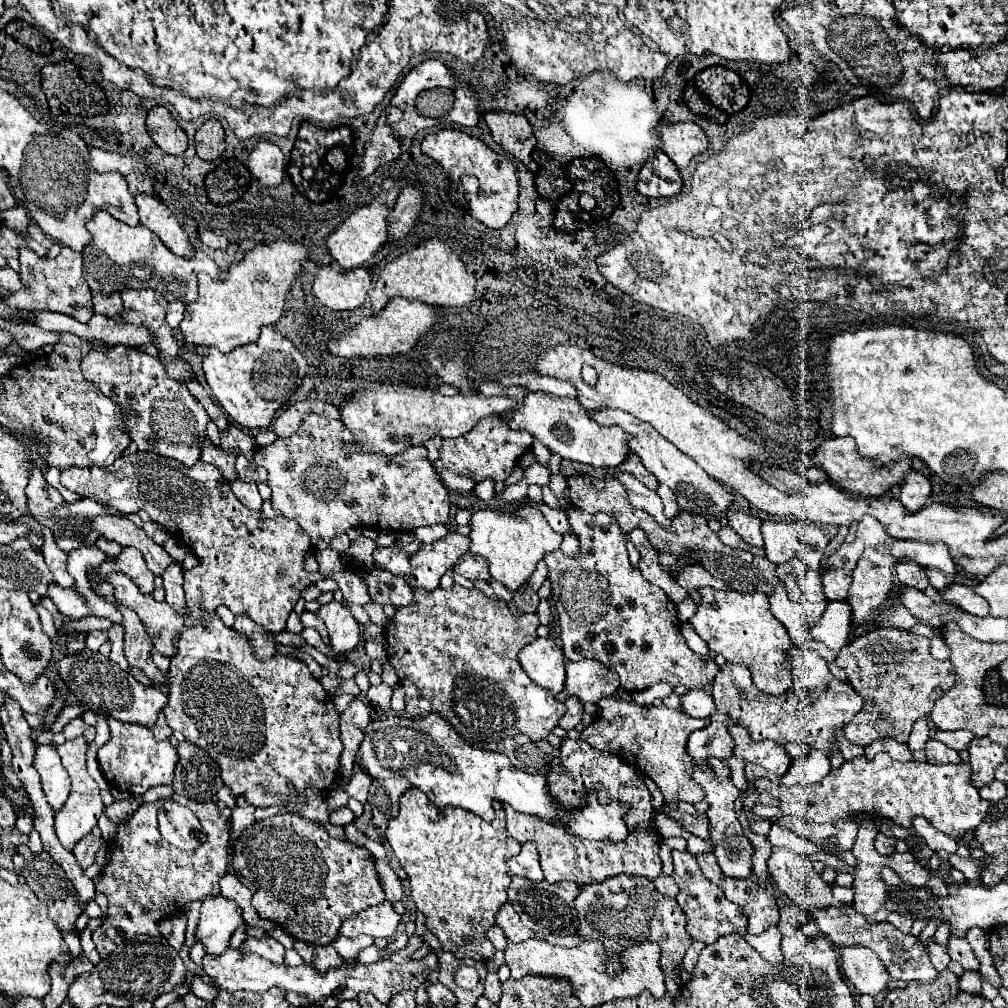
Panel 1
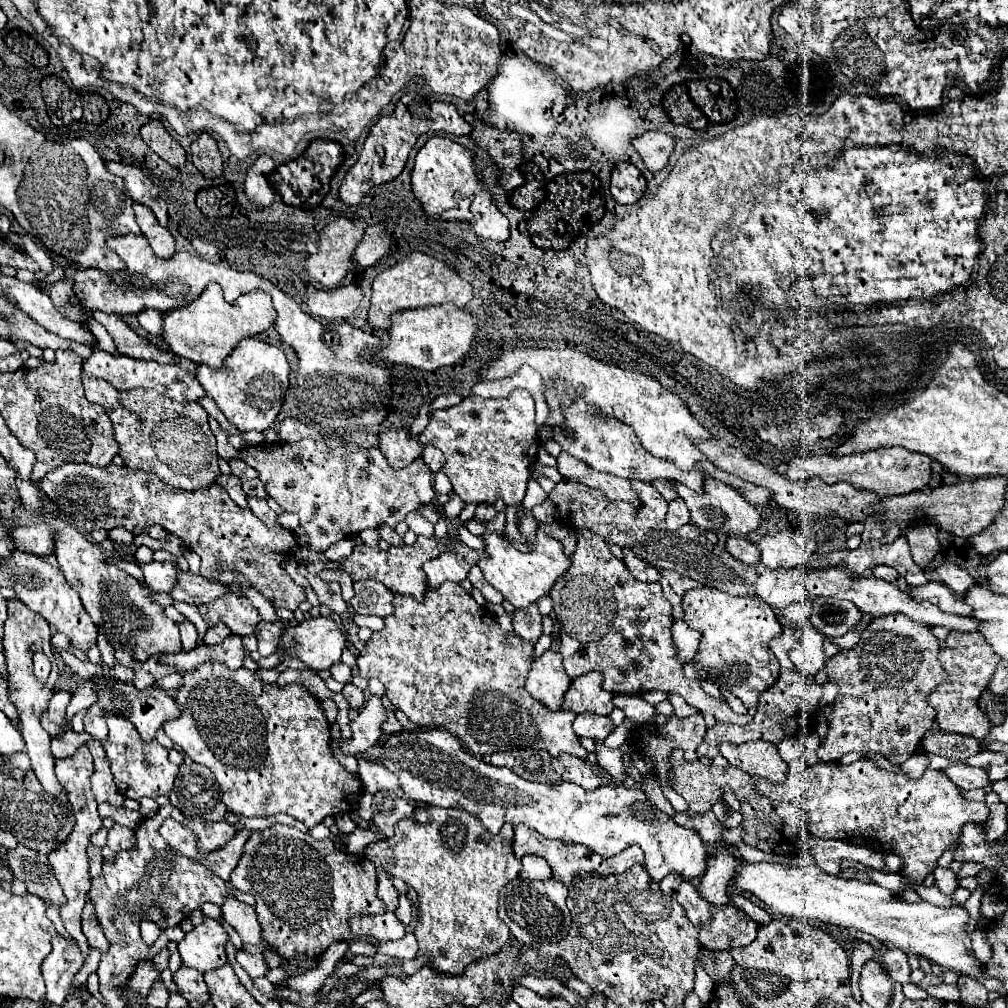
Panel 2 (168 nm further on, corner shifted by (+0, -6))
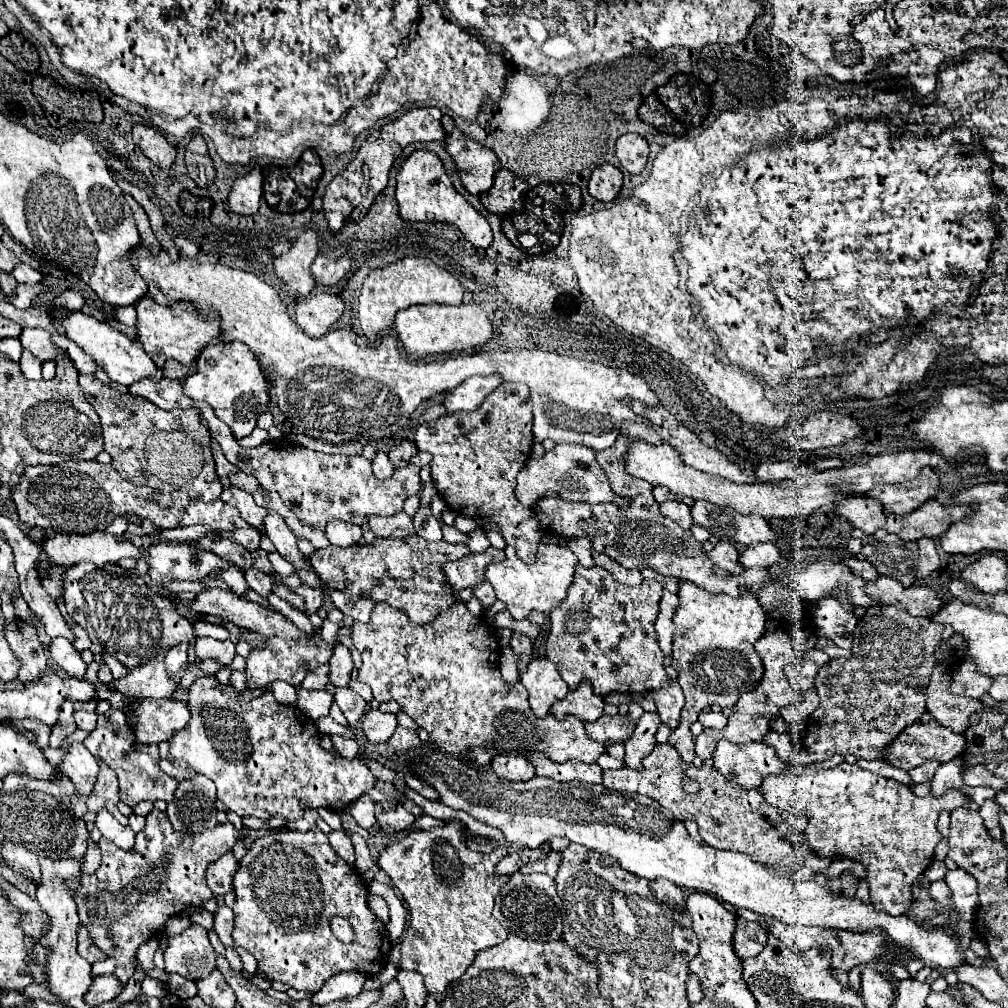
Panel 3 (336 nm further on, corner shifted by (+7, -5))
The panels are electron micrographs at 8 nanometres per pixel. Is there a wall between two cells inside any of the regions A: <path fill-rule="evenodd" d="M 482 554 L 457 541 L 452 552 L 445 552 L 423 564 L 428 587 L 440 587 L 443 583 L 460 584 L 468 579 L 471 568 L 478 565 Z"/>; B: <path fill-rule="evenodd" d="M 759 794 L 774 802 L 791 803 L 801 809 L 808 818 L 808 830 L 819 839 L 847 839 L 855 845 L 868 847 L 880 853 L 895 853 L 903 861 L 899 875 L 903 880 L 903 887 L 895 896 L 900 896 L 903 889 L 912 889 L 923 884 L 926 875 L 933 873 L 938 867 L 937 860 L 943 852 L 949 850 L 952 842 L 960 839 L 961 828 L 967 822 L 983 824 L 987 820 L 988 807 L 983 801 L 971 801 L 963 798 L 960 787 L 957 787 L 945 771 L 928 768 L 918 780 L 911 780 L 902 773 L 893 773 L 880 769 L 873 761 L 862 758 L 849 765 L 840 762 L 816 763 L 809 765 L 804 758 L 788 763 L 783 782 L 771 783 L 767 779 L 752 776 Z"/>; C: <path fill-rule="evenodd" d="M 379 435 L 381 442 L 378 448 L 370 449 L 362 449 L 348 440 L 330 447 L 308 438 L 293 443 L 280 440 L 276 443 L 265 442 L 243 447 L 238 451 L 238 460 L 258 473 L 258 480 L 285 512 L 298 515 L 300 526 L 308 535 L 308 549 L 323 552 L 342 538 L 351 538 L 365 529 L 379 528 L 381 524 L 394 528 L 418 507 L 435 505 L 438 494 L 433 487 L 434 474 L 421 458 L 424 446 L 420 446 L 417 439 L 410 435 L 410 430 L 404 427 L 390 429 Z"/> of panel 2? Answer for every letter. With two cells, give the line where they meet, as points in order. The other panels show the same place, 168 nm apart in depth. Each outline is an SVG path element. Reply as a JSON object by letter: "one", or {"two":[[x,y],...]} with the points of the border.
{"A":"one","B":"one","C":{"two":[[379,448],[384,459],[394,468],[402,468],[417,456],[420,457]]}}

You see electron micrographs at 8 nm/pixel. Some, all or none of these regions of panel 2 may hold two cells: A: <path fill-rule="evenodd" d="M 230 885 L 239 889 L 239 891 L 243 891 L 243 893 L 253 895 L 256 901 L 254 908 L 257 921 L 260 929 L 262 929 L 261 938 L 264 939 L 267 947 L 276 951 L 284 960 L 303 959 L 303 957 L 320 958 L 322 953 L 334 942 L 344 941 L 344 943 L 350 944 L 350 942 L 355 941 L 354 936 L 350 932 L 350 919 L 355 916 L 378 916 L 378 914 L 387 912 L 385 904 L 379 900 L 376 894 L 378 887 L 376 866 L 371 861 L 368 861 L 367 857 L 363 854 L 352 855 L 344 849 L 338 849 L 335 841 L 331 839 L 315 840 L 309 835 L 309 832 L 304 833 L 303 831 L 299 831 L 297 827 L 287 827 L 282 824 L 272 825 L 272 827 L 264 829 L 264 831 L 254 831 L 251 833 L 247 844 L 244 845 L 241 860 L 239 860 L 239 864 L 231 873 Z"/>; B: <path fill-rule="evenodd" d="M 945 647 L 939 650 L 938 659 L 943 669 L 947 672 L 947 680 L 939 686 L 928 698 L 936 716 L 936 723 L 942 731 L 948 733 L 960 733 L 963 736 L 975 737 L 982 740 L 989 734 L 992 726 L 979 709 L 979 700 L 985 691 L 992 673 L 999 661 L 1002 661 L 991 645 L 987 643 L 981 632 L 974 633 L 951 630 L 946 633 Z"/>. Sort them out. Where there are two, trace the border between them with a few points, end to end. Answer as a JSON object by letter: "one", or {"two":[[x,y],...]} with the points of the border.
{"A":"one","B":"one"}

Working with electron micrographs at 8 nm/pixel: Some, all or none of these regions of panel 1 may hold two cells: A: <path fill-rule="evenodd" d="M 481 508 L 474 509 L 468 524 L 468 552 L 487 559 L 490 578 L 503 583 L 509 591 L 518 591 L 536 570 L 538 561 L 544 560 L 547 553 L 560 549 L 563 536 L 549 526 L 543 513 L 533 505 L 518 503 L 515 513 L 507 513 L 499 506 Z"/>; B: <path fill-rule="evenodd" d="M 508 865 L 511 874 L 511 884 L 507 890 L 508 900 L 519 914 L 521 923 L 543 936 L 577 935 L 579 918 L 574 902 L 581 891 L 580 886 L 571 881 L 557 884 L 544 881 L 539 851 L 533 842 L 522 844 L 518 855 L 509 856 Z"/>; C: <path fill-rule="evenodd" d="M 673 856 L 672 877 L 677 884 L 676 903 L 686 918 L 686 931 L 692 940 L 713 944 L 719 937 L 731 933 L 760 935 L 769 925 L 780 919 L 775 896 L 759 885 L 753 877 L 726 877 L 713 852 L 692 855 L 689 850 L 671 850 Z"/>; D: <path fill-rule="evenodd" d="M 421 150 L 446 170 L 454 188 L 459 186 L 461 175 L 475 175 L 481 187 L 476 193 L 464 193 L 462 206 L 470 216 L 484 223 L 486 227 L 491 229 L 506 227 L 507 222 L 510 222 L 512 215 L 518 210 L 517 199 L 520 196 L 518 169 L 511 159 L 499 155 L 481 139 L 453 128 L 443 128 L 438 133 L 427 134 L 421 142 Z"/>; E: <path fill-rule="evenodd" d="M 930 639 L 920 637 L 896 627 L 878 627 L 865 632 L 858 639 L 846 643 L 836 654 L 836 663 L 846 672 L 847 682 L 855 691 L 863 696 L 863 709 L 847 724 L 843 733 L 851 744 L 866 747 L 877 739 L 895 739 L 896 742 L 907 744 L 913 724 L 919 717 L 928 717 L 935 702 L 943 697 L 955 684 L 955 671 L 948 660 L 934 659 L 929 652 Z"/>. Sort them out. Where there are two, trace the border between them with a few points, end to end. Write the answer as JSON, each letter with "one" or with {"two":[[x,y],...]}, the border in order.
{"A":"one","B":{"two":[[511,874],[526,876],[530,880],[543,880]]},"C":{"two":[[694,855],[694,859],[702,874],[742,910],[746,916],[746,931]]},"D":"one","E":"one"}

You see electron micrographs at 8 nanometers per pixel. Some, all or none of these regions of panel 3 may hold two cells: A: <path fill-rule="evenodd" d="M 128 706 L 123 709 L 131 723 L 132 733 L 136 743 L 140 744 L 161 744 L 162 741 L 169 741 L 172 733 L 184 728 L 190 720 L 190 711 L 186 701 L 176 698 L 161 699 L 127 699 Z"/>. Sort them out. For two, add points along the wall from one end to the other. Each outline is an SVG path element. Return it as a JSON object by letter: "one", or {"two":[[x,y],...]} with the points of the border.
{"A":"one"}

